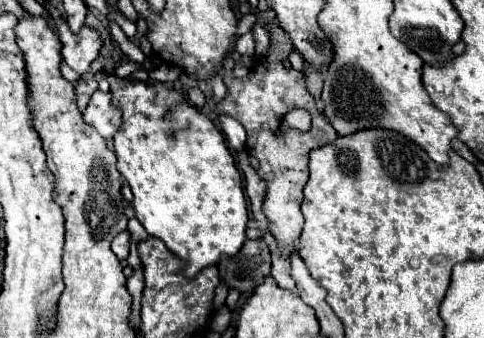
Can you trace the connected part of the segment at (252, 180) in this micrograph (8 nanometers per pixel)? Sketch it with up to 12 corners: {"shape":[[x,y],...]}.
{"shape":[[238,152],[238,166],[244,170],[246,194],[260,230],[268,230],[262,204],[266,182],[260,180],[248,162],[248,152]]}

